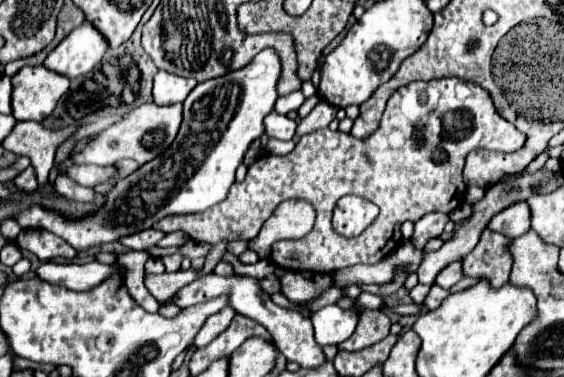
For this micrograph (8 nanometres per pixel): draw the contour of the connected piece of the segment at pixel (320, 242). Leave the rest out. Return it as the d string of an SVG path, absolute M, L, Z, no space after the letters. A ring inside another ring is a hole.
M433 79L433 81L413 81L405 87L399 87L391 99L387 101L385 113L381 117L379 129L367 139L355 139L353 135L331 131L329 127L307 133L299 139L291 155L277 157L277 155L263 155L259 157L249 169L247 177L241 183L233 183L229 195L217 203L215 207L203 213L189 213L189 215L171 215L163 217L153 225L153 229L163 229L163 233L183 231L195 241L203 243L229 243L229 241L251 241L257 237L265 219L271 217L273 209L285 199L307 199L313 203L317 211L315 231L301 241L279 241L273 245L271 261L285 269L285 271L309 271L309 273L333 273L337 269L353 267L357 263L379 263L385 259L399 243L401 243L401 225L405 221L419 221L427 213L451 213L465 201L465 183L463 183L463 165L465 157L473 149L491 149L511 153L523 147L523 133L515 129L509 121L499 117L493 107L493 101L485 89L479 89L475 83L467 83L463 79ZM343 195L361 195L375 203L381 211L377 219L359 235L359 237L343 237L337 235L331 227L331 213Z

